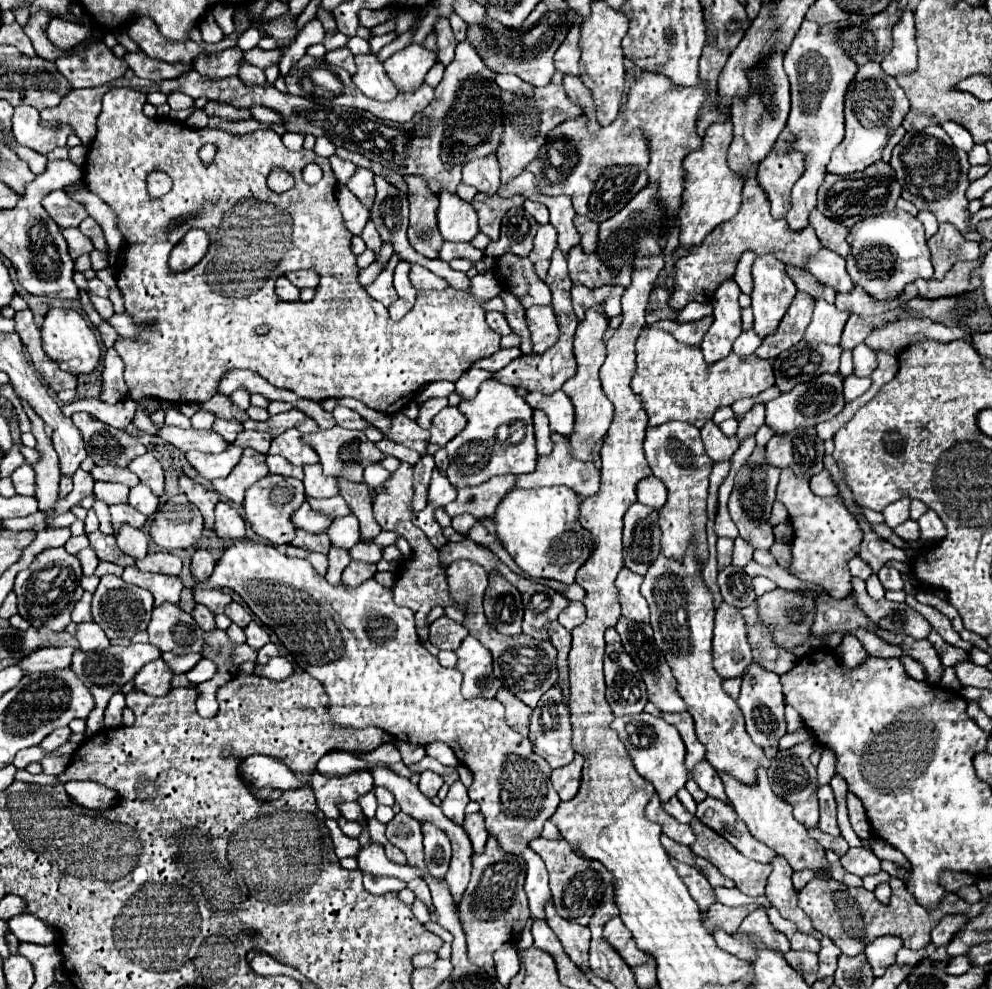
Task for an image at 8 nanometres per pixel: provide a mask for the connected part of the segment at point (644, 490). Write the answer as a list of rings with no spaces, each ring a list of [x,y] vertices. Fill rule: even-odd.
[[[647,476],[637,484],[637,500],[645,506],[659,510],[667,502],[667,488],[655,476]]]

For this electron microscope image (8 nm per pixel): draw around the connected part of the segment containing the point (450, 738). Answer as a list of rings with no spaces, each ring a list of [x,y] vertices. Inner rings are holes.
[[[239,540],[225,548],[213,576],[203,584],[195,584],[193,590],[195,588],[231,588],[233,592],[237,592],[251,608],[251,612],[277,634],[281,644],[293,654],[295,662],[307,674],[323,682],[331,698],[329,716],[335,724],[345,728],[375,726],[401,742],[421,746],[427,746],[431,742],[449,744],[459,762],[465,764],[473,774],[469,798],[481,806],[481,814],[485,816],[489,834],[497,836],[505,850],[527,860],[525,890],[529,896],[531,918],[545,920],[545,904],[551,898],[547,868],[545,862],[521,838],[521,834],[541,834],[545,822],[543,818],[549,818],[561,802],[559,794],[549,782],[551,768],[547,762],[541,762],[537,754],[533,754],[531,742],[525,736],[507,726],[505,708],[499,700],[465,700],[461,696],[461,672],[457,672],[455,668],[443,668],[437,658],[425,650],[415,632],[413,612],[399,608],[393,602],[393,594],[389,588],[377,584],[375,578],[369,578],[357,588],[345,584],[333,586],[323,576],[319,576],[307,560],[289,558],[267,542],[251,540]]]

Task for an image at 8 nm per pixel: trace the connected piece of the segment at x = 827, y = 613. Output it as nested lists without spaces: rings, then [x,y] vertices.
[[[827,594],[817,602],[815,618],[811,624],[813,636],[825,636],[831,632],[847,634],[855,628],[869,628],[873,632],[873,622],[865,616],[865,612],[857,606],[857,602],[849,596],[845,600],[829,598]]]

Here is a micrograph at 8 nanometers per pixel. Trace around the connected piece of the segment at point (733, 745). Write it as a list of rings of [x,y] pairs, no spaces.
[[[689,546],[683,562],[659,556],[645,574],[641,594],[649,604],[649,622],[655,630],[655,642],[677,680],[677,694],[683,698],[687,712],[693,716],[695,734],[707,750],[705,758],[717,772],[727,772],[739,782],[753,786],[757,782],[757,768],[769,768],[769,760],[759,746],[753,746],[749,734],[745,732],[741,708],[733,698],[729,698],[729,694],[725,694],[721,686],[723,678],[713,670],[711,638],[715,608],[701,578],[693,546]]]

